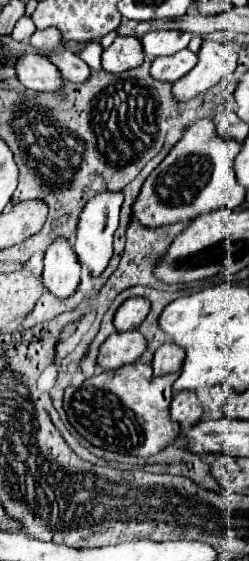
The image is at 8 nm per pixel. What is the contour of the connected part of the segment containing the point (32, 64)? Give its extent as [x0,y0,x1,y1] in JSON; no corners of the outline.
[16,53,62,93]

